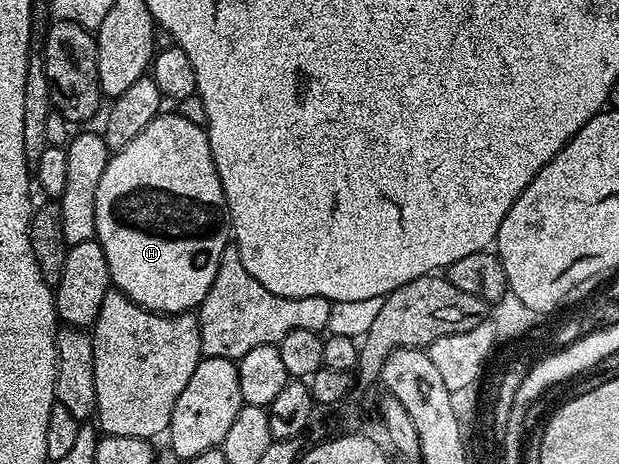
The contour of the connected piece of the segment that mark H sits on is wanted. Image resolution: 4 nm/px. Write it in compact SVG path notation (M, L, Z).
M179 111L167 112L155 116L150 122L150 126L146 126L146 130L142 130L142 134L133 138L120 152L109 155L106 170L102 170L102 179L98 181L98 194L94 194L95 239L100 241L102 250L106 254L106 266L110 270L110 284L115 291L131 298L146 312L188 314L199 309L214 282L214 274L218 274L218 262L222 258L222 250L226 250L226 246L230 242L230 221L226 194L222 190L222 182L218 178L218 170L214 166L207 131L199 124L186 122L186 118L182 118Z

